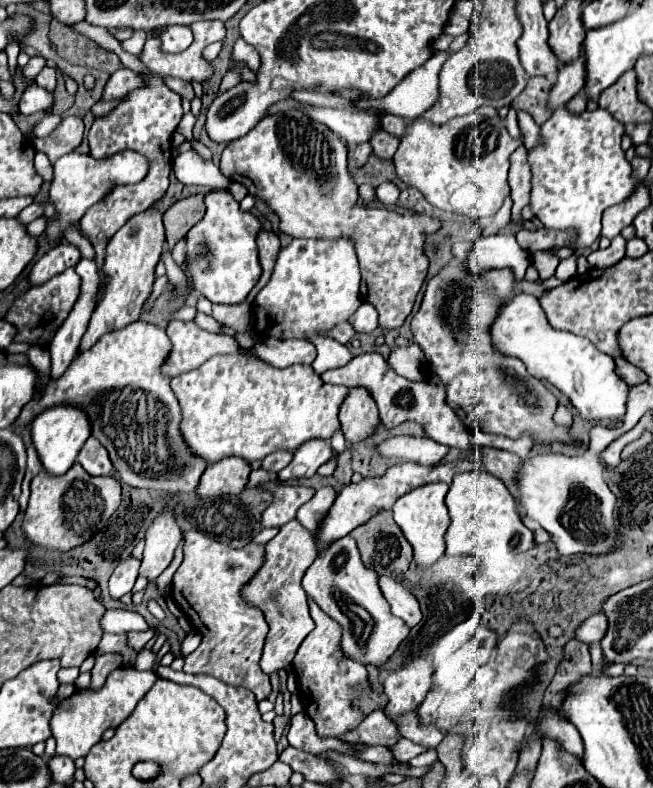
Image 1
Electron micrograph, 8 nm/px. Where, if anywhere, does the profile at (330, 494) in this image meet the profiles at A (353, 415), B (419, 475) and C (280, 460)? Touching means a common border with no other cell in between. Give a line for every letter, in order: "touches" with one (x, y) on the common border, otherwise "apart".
A: apart
B: touches (327, 514)
C: apart

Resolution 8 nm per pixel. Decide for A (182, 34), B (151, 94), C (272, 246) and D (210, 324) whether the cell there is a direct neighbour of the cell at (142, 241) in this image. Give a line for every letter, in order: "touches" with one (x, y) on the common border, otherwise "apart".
A: apart
B: touches (106, 251)
C: apart
D: apart

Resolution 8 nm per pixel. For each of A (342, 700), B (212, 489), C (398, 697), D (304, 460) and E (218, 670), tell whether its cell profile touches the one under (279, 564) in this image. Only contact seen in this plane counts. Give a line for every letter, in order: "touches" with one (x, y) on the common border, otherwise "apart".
A: touches (307, 634)
B: apart
C: apart
D: apart
E: touches (260, 610)

